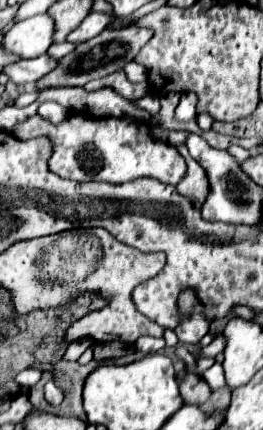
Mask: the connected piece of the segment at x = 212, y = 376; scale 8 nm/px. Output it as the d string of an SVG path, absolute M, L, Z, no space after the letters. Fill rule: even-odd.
M215 362L209 370L203 372L203 378L209 382L209 386L213 390L219 390L219 388L227 388L227 382L225 382L225 372L223 372L223 366L219 362Z

